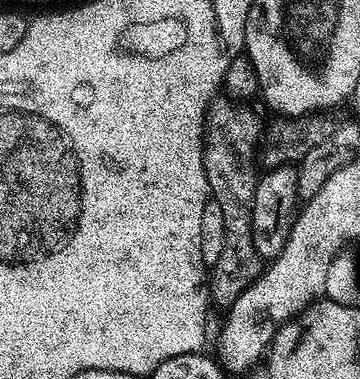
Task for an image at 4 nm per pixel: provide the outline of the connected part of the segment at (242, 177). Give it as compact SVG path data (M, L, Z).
M213 101L208 107L204 132L208 189L222 208L222 220L226 220L226 248L222 248L218 264L210 270L210 298L213 303L231 304L247 286L254 284L262 269L262 259L252 239L252 197L258 181L257 147L262 137L262 122L247 105L220 101Z

